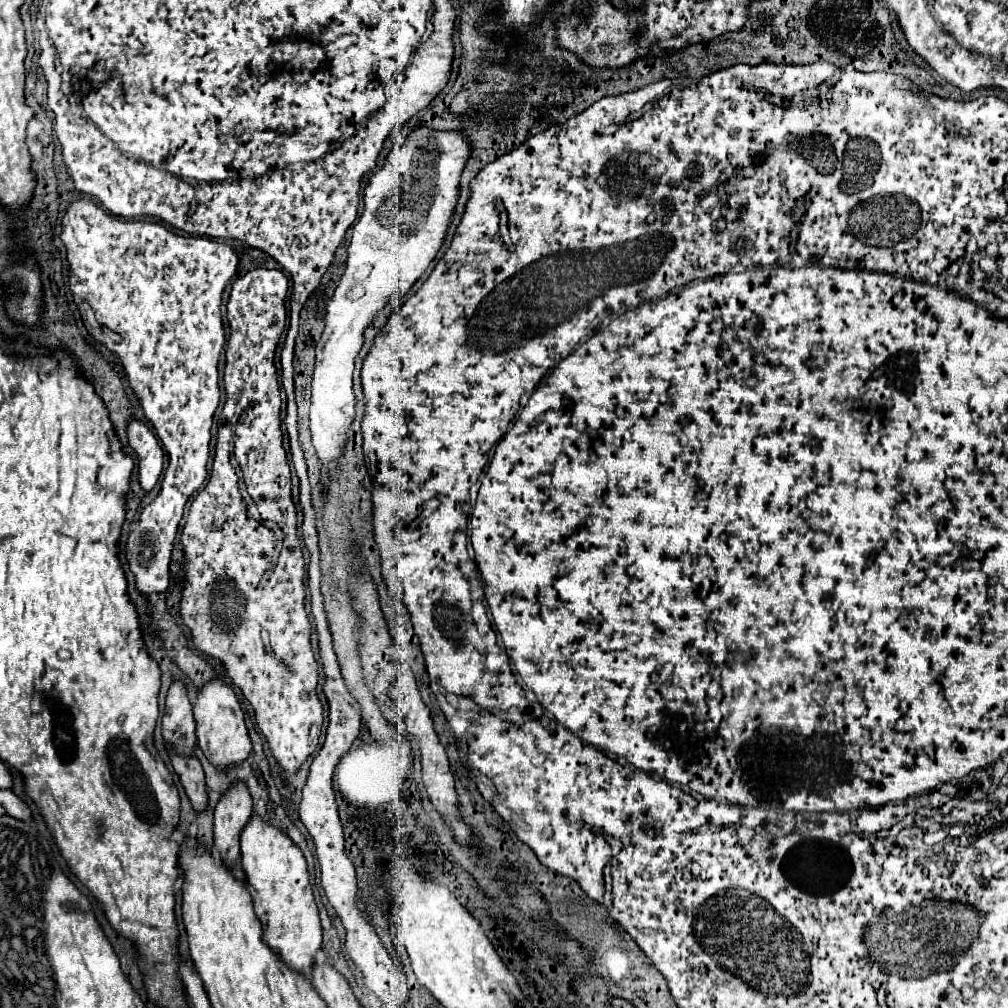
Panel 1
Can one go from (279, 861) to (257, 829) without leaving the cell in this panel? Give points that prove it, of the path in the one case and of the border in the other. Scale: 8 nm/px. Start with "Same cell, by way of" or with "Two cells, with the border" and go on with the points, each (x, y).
Same cell, by way of (271, 861)

